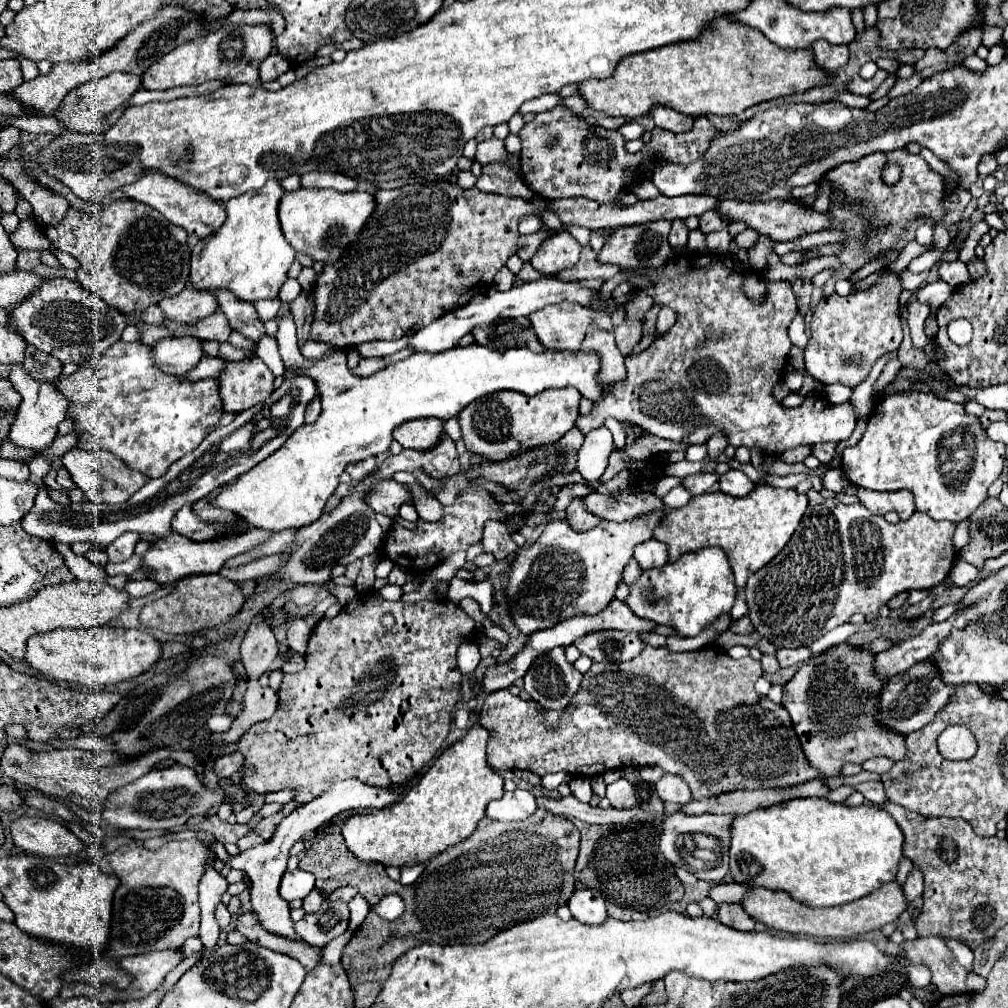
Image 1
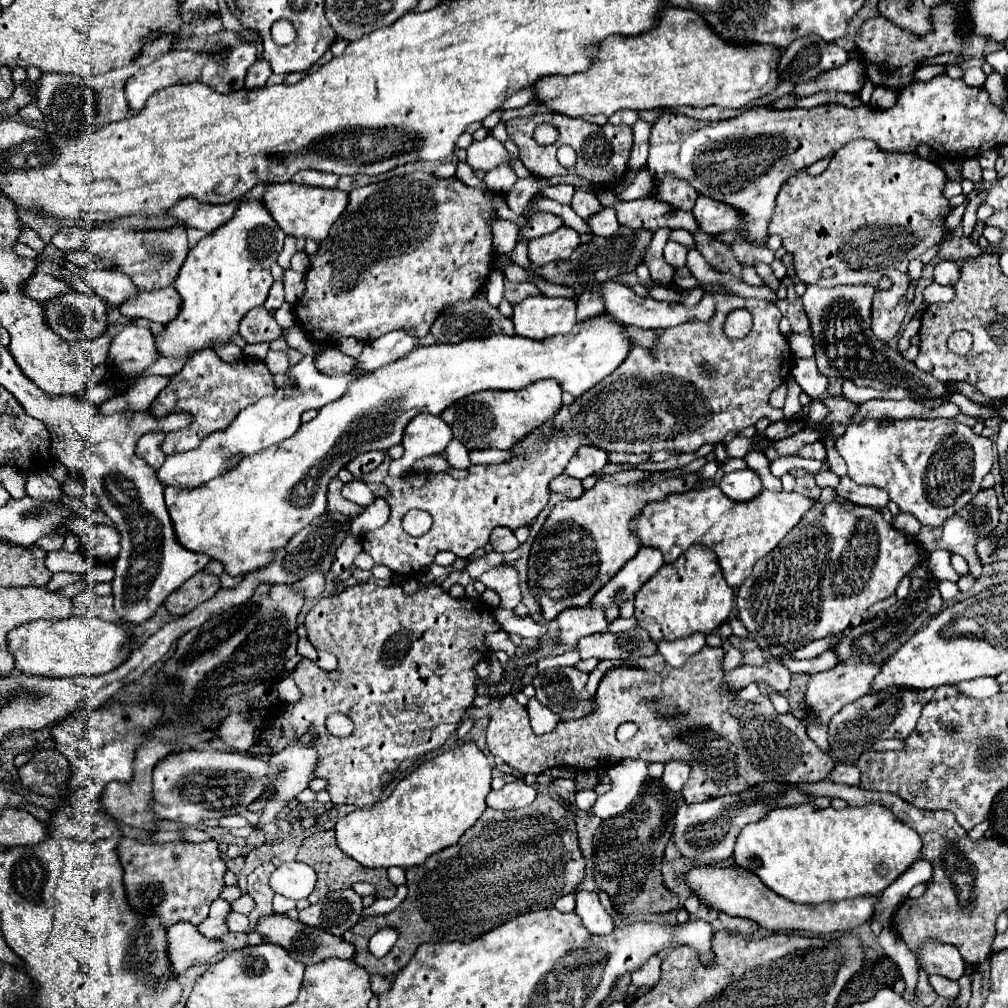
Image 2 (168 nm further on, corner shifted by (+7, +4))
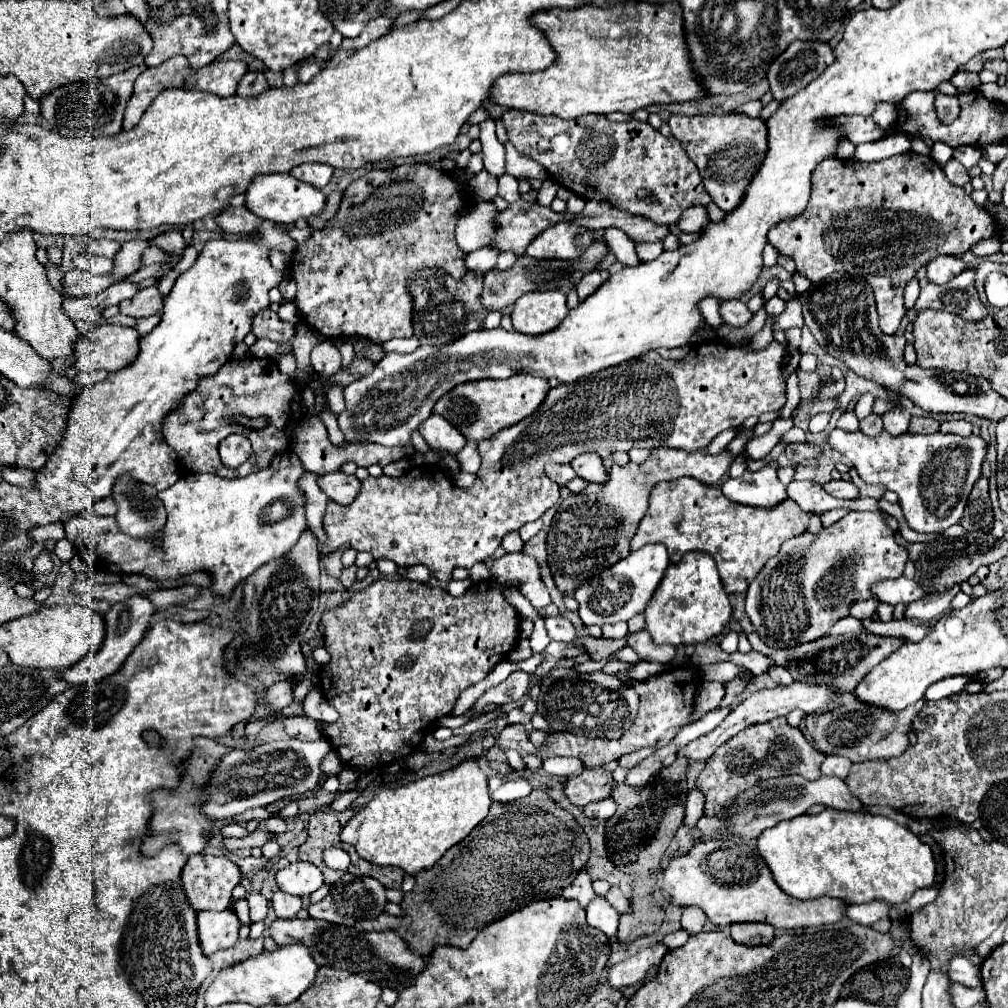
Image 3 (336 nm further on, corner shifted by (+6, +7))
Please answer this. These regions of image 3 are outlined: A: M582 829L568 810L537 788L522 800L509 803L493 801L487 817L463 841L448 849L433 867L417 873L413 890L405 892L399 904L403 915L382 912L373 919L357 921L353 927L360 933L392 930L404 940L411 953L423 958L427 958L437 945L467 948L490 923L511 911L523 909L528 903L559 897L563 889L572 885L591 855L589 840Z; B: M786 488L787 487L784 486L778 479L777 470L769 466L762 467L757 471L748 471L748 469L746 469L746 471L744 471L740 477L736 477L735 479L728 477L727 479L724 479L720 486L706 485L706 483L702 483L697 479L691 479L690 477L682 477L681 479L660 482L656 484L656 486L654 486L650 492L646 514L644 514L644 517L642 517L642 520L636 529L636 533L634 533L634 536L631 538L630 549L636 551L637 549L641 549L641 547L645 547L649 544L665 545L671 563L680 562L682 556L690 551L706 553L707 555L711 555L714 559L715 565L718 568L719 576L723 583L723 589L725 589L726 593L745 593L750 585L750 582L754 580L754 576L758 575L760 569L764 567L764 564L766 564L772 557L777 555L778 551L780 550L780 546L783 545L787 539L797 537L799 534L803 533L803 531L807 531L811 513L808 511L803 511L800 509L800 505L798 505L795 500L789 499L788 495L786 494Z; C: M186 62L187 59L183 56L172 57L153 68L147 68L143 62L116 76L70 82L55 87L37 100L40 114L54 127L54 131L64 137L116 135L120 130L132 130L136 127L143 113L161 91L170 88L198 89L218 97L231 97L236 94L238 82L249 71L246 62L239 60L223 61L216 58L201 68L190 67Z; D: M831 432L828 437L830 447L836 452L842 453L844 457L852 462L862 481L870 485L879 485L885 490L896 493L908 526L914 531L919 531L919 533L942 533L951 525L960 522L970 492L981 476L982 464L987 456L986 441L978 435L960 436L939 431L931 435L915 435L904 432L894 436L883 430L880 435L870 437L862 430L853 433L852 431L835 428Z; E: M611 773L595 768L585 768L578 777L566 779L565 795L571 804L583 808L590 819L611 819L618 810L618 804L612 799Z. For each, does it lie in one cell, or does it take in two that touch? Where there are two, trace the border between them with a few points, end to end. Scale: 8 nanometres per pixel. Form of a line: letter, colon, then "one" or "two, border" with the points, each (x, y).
A: one
B: two, border (720, 486), (721, 491), (728, 498), (742, 504), (767, 506), (787, 498)
C: two, border (146, 67), (133, 82), (122, 116), (122, 129)
D: one
E: two, border (611, 796), (591, 800), (583, 808)

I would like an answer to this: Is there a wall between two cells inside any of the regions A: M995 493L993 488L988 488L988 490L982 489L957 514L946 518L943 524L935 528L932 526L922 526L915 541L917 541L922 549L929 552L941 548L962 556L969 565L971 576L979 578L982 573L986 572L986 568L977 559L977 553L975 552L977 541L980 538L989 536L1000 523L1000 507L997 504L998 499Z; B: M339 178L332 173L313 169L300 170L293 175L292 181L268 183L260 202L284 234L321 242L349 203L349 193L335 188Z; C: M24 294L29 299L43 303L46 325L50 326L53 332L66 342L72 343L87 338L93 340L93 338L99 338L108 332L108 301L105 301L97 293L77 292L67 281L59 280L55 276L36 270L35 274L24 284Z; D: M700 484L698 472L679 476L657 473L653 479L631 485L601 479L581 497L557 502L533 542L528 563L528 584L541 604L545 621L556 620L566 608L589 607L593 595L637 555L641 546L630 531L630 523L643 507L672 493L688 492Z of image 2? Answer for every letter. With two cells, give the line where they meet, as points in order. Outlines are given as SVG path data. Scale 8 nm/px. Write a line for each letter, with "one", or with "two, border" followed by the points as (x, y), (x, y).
A: one
B: two, border (292, 182), (313, 186), (334, 188)
C: two, border (74, 290), (57, 295), (43, 303)
D: one

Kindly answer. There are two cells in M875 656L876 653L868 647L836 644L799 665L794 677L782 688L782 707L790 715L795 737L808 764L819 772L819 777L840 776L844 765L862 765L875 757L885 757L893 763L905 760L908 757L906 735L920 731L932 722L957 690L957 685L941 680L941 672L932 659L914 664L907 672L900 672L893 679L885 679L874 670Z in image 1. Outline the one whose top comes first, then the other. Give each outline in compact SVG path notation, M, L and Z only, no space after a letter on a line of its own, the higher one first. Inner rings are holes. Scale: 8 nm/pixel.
M848 643L836 644L822 653L812 655L803 665L799 665L794 677L782 688L782 707L790 715L795 737L800 742L808 764L819 772L819 777L840 776L844 765L862 765L866 760L875 757L885 757L893 763L908 757L906 735L891 731L878 722L881 692L887 679L874 670L875 656L876 653L868 647L851 646Z
M932 659L922 660L914 664L907 672L900 672L893 679L887 679L887 683L881 692L880 712L878 722L891 731L901 735L920 731L920 728L932 722L936 713L944 708L945 704L957 690L957 685L946 684L941 680L941 672Z

